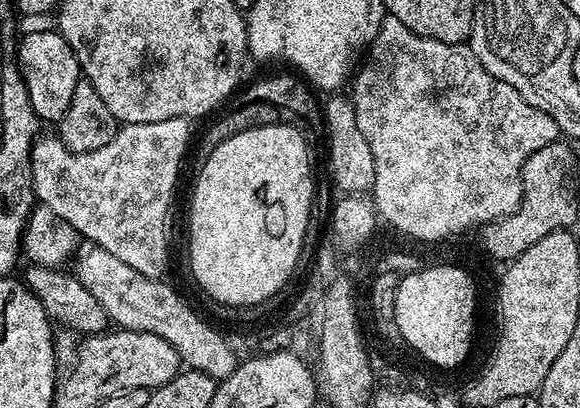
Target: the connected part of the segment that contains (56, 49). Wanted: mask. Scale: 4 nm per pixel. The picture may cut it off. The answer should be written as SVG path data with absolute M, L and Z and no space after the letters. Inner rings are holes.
M57 30L45 34L22 34L17 44L17 63L19 73L29 90L29 102L33 102L40 121L58 122L65 110L69 110L69 102L73 102L77 82L81 79L79 63L69 42L65 42Z

